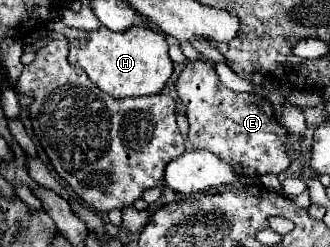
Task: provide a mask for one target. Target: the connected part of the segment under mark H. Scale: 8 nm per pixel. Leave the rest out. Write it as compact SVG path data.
M52 19L46 27L52 27L66 35L66 39L70 41L70 65L84 69L90 81L114 99L160 93L172 75L172 61L168 57L166 37L150 27L130 27L122 33L114 33L106 27L86 31L70 29L60 19Z

